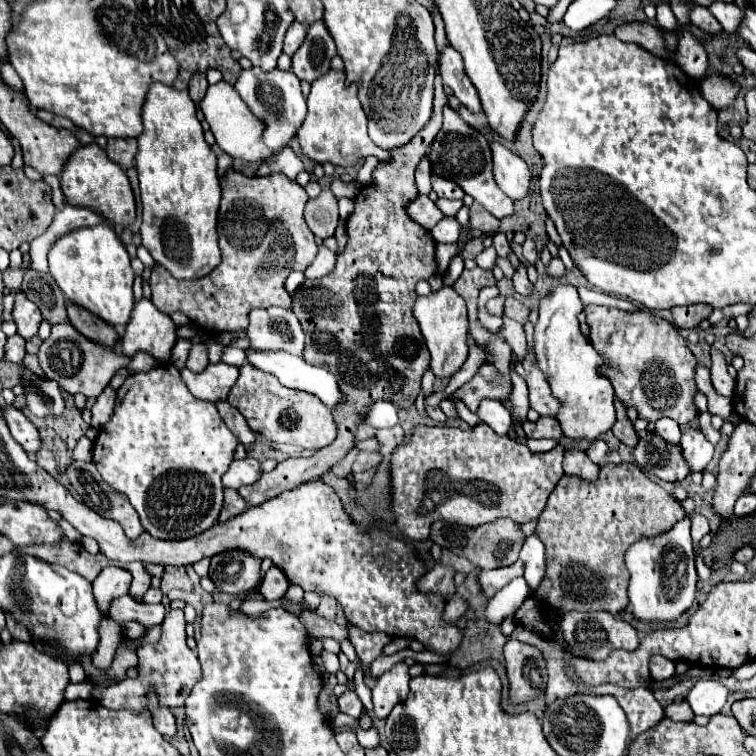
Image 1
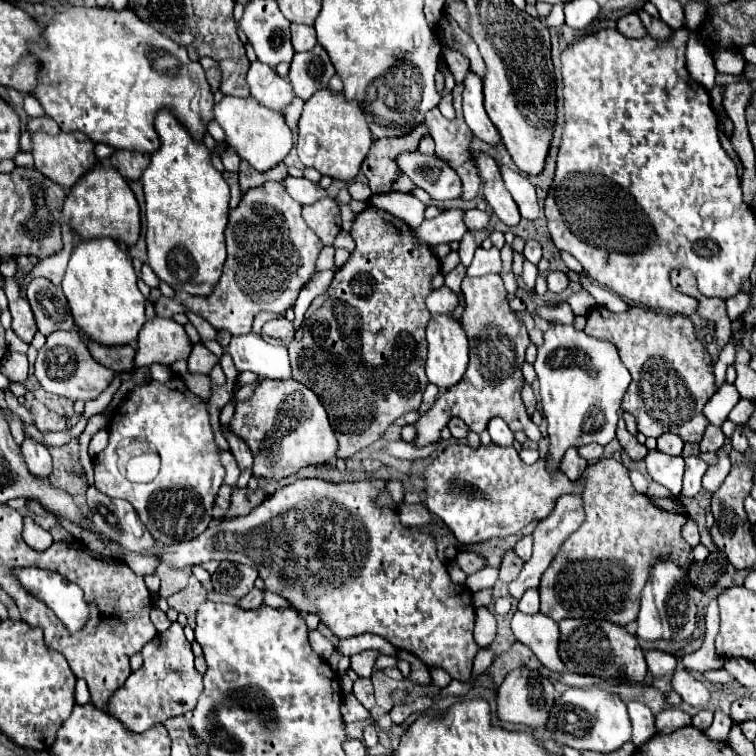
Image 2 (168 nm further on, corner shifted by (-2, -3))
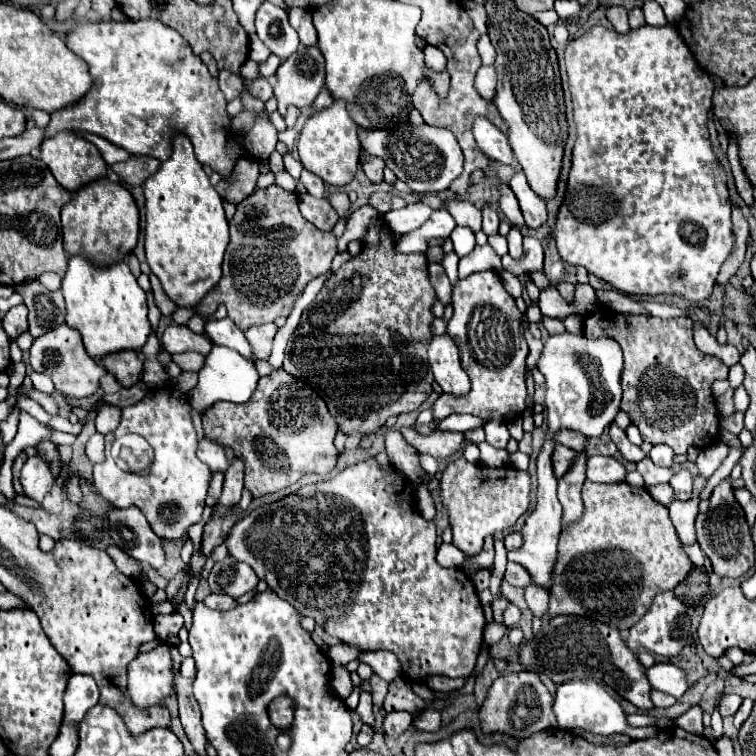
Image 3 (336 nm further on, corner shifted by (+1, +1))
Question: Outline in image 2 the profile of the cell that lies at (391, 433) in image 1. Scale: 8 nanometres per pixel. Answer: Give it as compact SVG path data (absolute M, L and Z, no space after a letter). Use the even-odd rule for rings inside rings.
M487 274L479 278L465 276L461 288L465 294L465 312L459 322L463 324L469 340L469 368L463 380L455 388L443 392L429 408L429 412L425 412L417 420L415 444L425 446L437 442L441 430L449 424L451 418L461 418L475 434L481 434L483 430L487 430L489 420L495 416L503 418L513 432L523 430L529 440L539 442L541 432L527 416L521 400L523 388L521 366L525 362L529 336L527 332L523 336L523 326L507 302L507 292L503 288L501 276L499 274Z

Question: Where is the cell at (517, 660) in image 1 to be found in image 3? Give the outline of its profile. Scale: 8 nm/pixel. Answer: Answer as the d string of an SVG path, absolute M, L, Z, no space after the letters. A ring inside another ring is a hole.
M512 672L502 674L494 680L494 684L488 690L488 696L480 708L480 728L484 734L492 732L504 732L510 736L516 736L520 740L540 732L540 730L554 730L558 728L556 716L552 712L552 694L542 684L538 674L534 672Z

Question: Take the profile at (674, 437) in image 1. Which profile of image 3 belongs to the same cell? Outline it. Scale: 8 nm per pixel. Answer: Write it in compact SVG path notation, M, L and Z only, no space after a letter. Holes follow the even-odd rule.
M658 444L658 446L654 446L652 450L650 450L650 454L648 454L656 464L660 464L660 466L672 466L674 464L674 450L670 448L670 446L664 446L664 444Z

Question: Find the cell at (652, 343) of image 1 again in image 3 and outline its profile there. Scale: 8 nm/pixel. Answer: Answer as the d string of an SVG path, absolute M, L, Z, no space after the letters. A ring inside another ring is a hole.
M598 308L584 320L584 334L588 338L610 336L616 338L624 352L622 372L622 410L630 416L632 424L640 428L644 442L668 444L676 454L686 454L690 446L704 448L716 442L720 432L720 420L716 416L716 402L712 396L712 382L728 378L728 366L710 354L704 354L694 344L694 322L690 316L678 318L654 318L646 314L616 314L608 308Z

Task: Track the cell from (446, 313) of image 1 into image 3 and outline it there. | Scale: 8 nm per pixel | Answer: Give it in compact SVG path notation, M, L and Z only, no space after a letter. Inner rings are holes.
M448 334L432 336L428 346L428 362L434 380L444 392L464 394L470 388L468 374L460 366L460 356L454 340Z

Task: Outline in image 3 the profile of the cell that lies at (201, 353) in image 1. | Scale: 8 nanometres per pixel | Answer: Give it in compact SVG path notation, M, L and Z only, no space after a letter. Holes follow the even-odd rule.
M182 352L182 354L176 354L172 356L172 360L182 368L182 370L192 370L192 372L200 372L200 368L204 366L204 360L206 356L200 356L198 352Z

